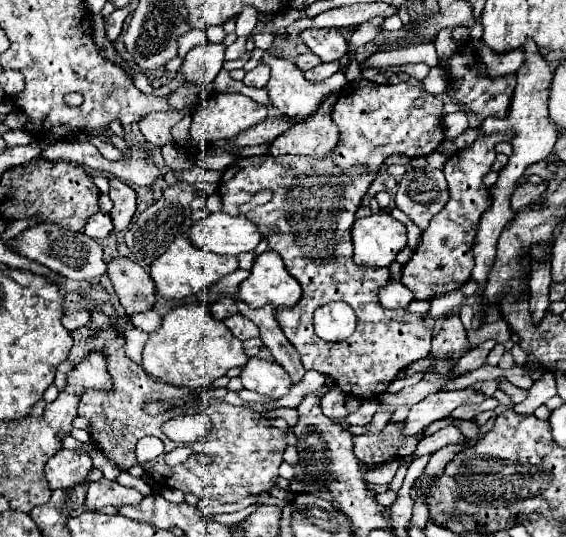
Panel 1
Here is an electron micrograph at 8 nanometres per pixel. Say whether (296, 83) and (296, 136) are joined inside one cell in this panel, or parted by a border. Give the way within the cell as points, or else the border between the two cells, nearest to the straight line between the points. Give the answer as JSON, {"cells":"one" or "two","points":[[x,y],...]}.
{"cells":"two","points":[[295,125],[300,125],[302,122],[312,118],[320,109],[320,104],[322,104],[324,98],[328,94],[337,93]]}

